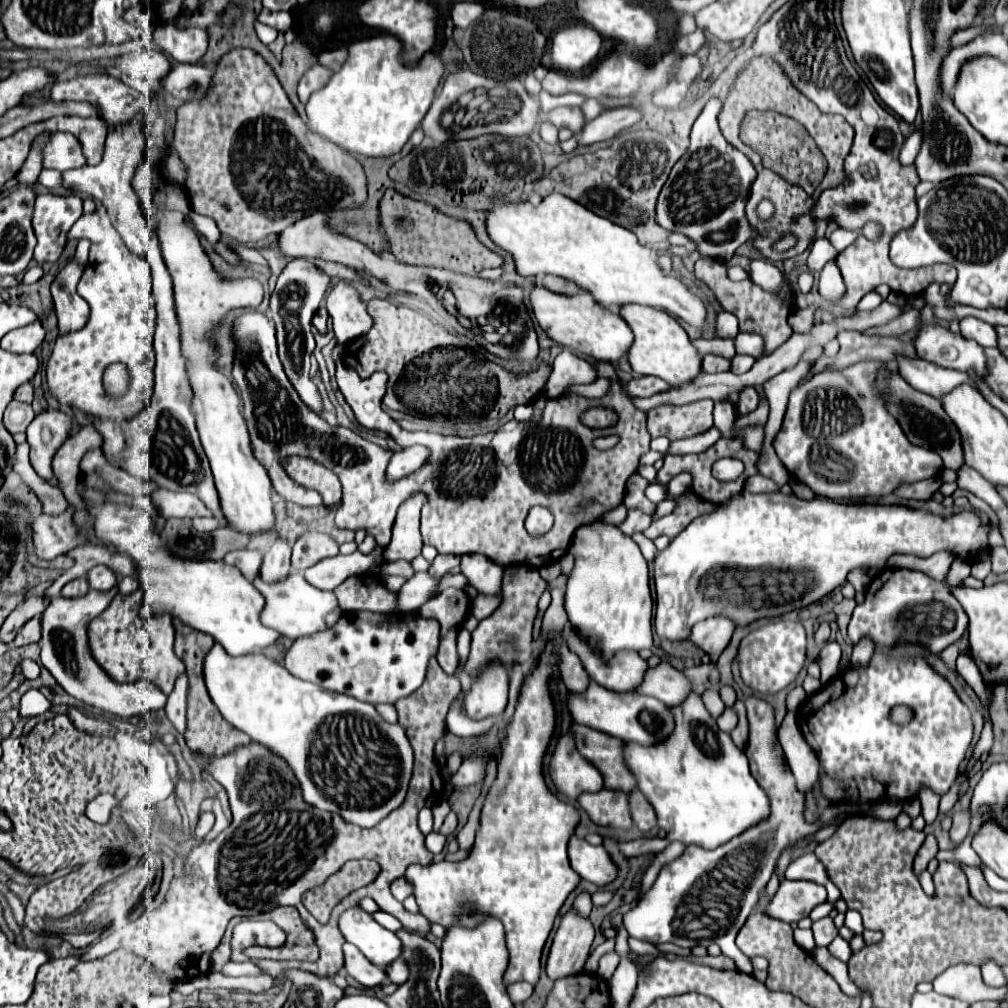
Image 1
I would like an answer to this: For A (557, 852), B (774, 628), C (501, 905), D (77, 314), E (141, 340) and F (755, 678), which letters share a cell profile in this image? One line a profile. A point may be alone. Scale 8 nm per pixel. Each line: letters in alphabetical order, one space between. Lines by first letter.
A C
B F
D
E

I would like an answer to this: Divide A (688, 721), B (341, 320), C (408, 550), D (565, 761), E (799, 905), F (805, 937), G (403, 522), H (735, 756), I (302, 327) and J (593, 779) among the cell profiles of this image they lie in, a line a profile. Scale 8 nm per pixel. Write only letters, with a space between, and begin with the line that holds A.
A H
B
C G
D J
E
F
I

